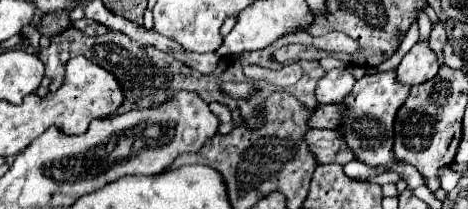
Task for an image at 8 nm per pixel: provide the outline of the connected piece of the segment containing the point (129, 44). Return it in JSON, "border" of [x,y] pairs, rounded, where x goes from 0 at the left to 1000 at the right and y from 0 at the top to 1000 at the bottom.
{"border":[[[150,129],[145,148],[120,167],[107,187],[107,225],[85,234],[85,282],[98,311],[98,368],[111,378],[107,397],[107,435],[120,435],[132,407],[132,368],[137,368],[137,301],[141,282],[154,282],[162,263],[184,263],[188,282],[197,282],[205,311],[226,321],[235,349],[244,349],[252,378],[261,378],[261,426],[265,426],[265,493],[248,541],[269,541],[282,522],[312,522],[312,512],[329,512],[342,502],[346,483],[355,483],[368,445],[397,426],[397,435],[419,435],[440,493],[453,483],[474,483],[474,493],[491,493],[491,502],[509,502],[521,579],[530,589],[530,608],[551,608],[556,579],[543,579],[543,502],[560,493],[590,416],[568,416],[568,407],[551,407],[547,445],[530,474],[513,474],[504,483],[500,464],[483,455],[474,435],[474,407],[483,388],[526,388],[538,397],[534,378],[526,378],[526,359],[517,349],[517,301],[509,282],[483,273],[479,301],[470,301],[462,321],[462,340],[453,340],[453,359],[432,359],[406,321],[397,321],[393,301],[380,301],[380,282],[372,282],[359,254],[338,244],[333,225],[321,215],[295,215],[291,196],[282,196],[274,167],[261,167],[252,148],[231,148],[226,167],[209,167],[209,177],[184,177],[175,167],[162,129]]]}

